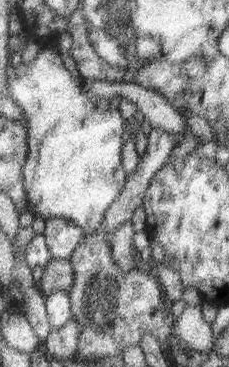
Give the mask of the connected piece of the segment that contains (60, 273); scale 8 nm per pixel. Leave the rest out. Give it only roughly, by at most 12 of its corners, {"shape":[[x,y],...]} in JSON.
{"shape":[[51,259],[38,289],[43,298],[69,292],[75,278],[70,259]]}

